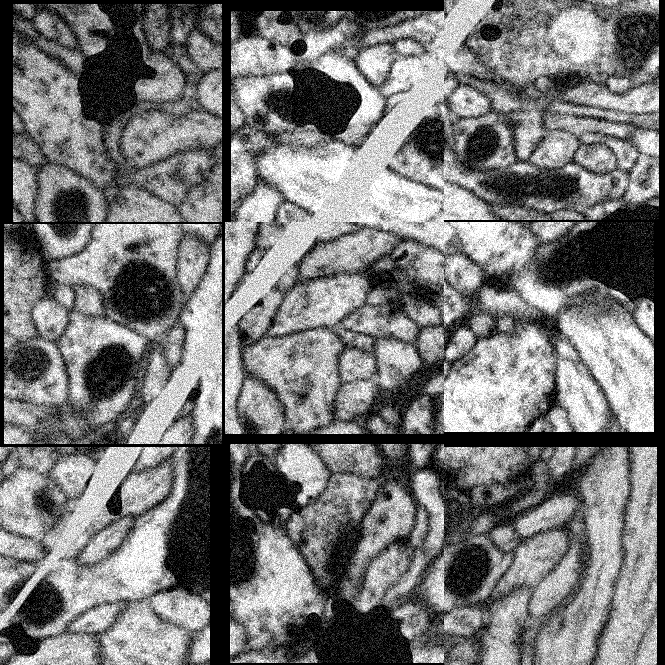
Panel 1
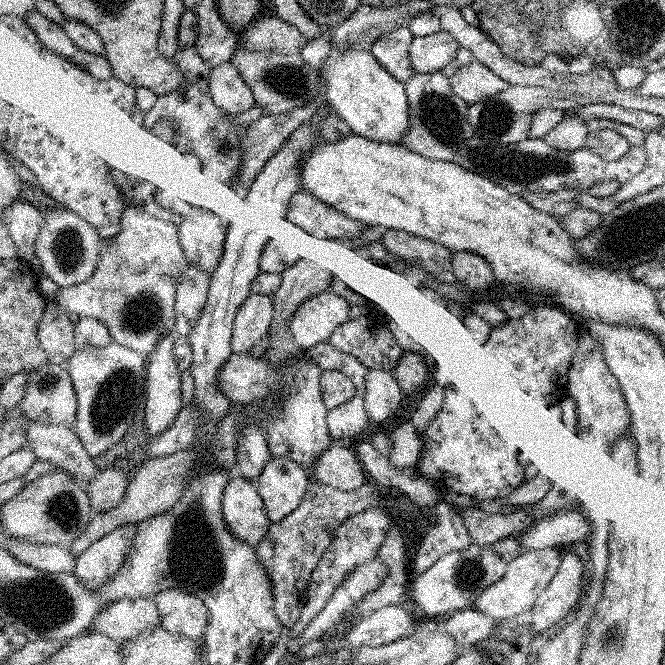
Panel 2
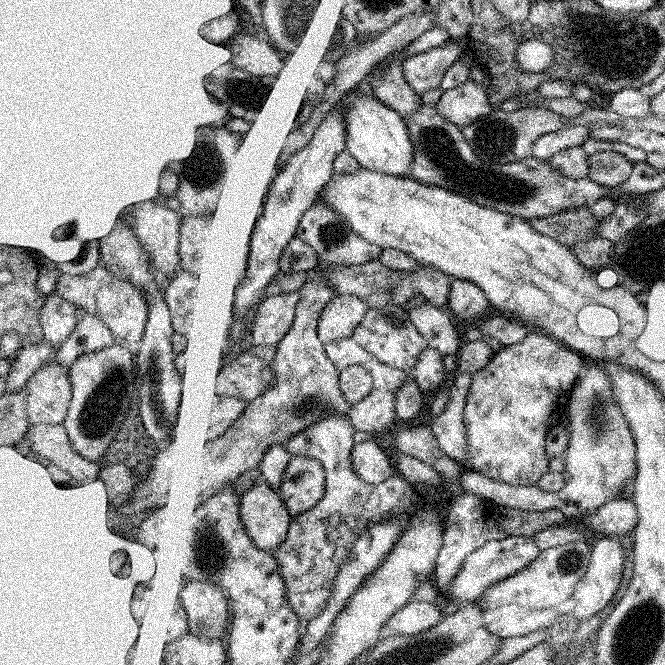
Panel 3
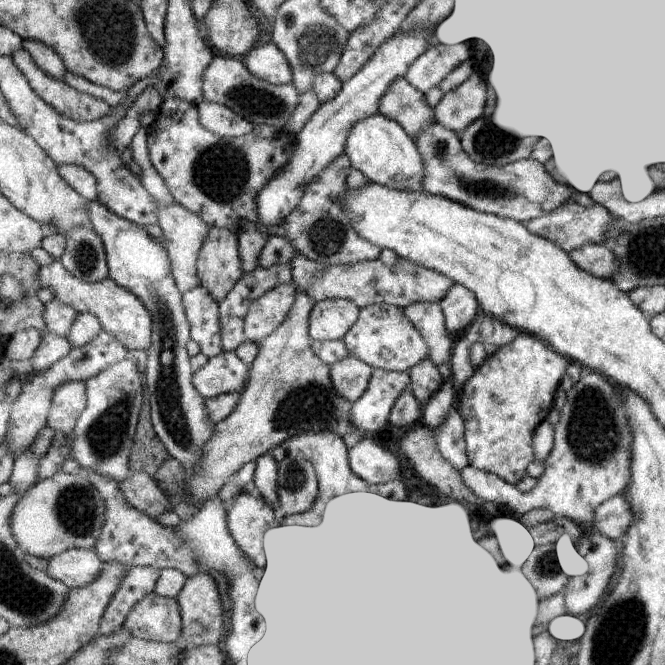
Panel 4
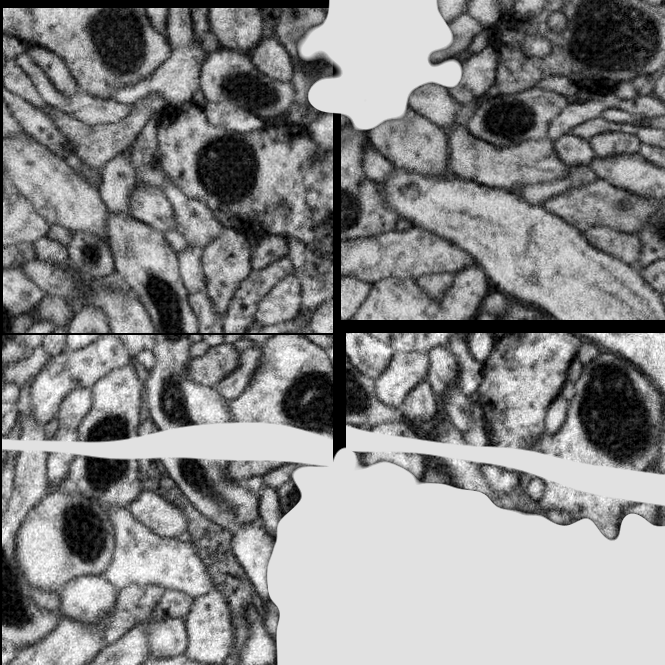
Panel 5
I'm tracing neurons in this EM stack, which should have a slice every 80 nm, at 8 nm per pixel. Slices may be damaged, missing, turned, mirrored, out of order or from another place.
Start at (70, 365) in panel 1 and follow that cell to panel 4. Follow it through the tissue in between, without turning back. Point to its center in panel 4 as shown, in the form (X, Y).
(104, 437)

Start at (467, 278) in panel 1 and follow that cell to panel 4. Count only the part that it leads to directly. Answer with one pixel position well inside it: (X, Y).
(460, 307)

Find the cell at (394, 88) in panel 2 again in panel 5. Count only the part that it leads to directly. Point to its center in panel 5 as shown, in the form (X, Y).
(414, 144)

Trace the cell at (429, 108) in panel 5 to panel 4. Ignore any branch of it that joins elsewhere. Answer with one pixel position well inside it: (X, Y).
(404, 102)

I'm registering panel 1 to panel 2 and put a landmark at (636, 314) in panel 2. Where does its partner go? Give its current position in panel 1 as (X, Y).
(621, 329)

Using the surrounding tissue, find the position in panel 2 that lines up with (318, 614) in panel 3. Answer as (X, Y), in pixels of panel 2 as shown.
(298, 624)

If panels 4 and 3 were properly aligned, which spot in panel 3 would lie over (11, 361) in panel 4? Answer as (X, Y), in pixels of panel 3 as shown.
(3, 358)

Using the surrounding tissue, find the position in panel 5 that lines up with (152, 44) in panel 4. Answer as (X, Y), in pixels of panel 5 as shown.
(155, 38)

